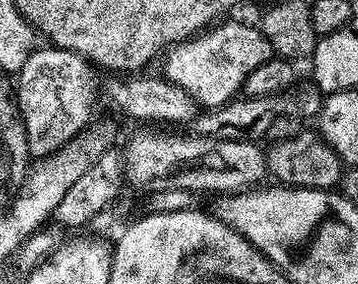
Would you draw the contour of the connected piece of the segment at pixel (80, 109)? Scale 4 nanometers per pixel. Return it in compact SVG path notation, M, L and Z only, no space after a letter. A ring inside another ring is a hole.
M54 47L36 48L17 74L17 100L27 128L31 155L43 159L82 134L91 121L91 69L86 57Z

